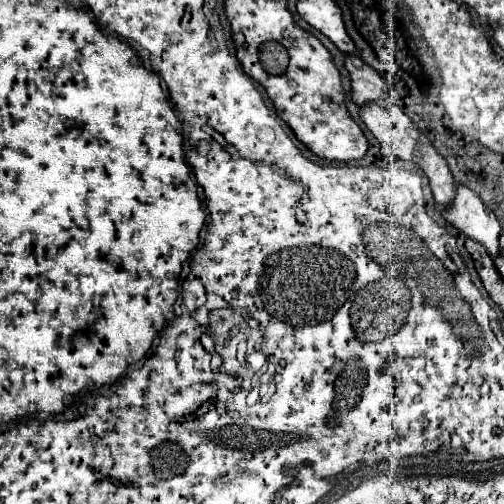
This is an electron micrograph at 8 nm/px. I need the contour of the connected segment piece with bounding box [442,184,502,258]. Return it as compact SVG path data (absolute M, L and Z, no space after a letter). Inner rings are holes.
M458 184L456 198L452 204L442 210L442 216L456 226L460 232L464 232L468 238L480 242L486 246L488 254L496 258L500 254L500 234L502 226L494 212L482 204L482 200L466 186Z

